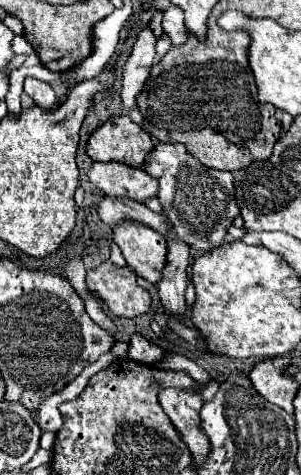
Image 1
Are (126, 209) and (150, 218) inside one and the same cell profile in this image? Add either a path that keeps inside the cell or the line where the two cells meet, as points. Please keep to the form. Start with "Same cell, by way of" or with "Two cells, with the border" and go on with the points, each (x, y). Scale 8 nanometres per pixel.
Same cell, by way of (138, 213)

